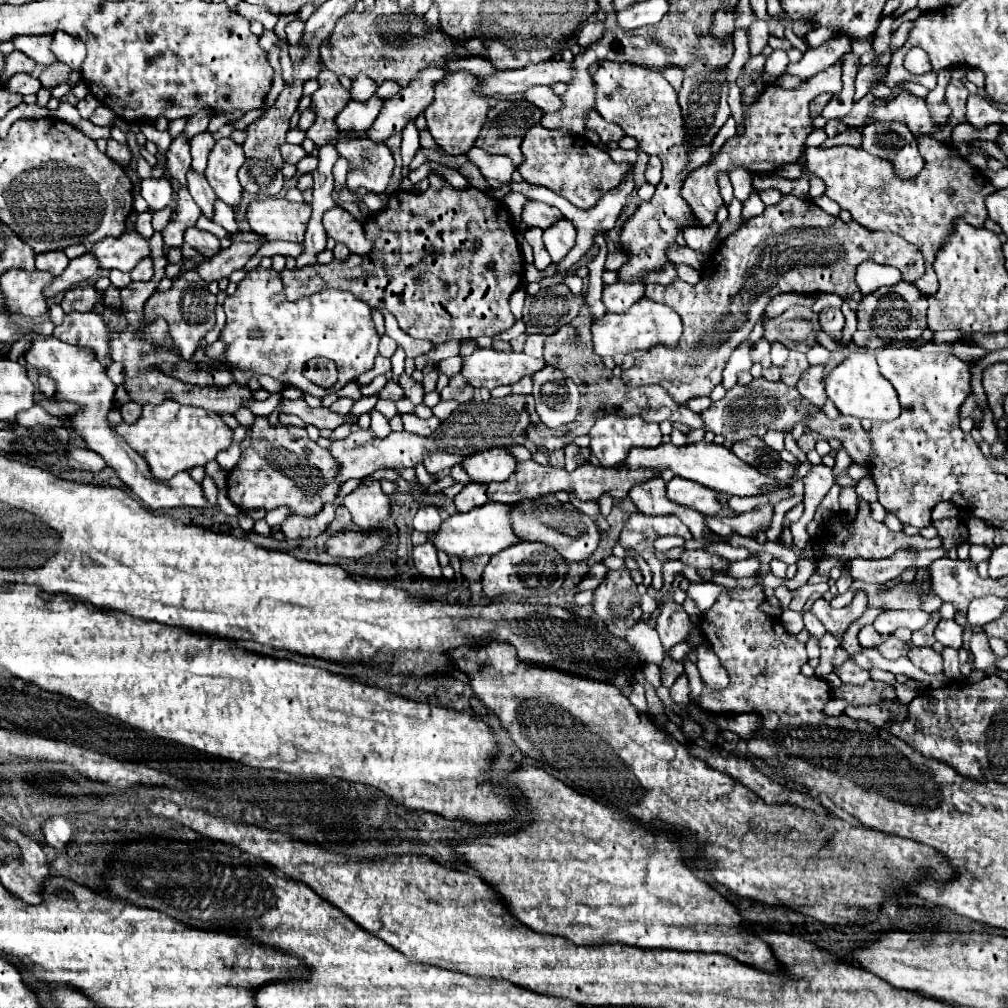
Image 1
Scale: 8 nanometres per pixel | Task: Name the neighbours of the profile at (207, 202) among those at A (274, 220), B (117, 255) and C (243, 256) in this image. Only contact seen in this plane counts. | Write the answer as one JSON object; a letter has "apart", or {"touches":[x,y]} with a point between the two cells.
{"A":"apart","B":"apart","C":"apart"}

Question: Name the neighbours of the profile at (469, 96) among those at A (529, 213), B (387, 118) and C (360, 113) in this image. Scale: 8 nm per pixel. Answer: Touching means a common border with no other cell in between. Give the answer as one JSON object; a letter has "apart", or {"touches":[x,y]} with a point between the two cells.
{"A":"apart","B":{"touches":[434,91]},"C":"apart"}

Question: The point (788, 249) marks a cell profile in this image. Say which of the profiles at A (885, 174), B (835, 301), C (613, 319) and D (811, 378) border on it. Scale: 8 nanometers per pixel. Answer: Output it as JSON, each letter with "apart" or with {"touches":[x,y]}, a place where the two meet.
{"A":{"touches":[892,232]},"B":{"touches":[829,292]},"C":{"touches":[680,318]},"D":"apart"}

